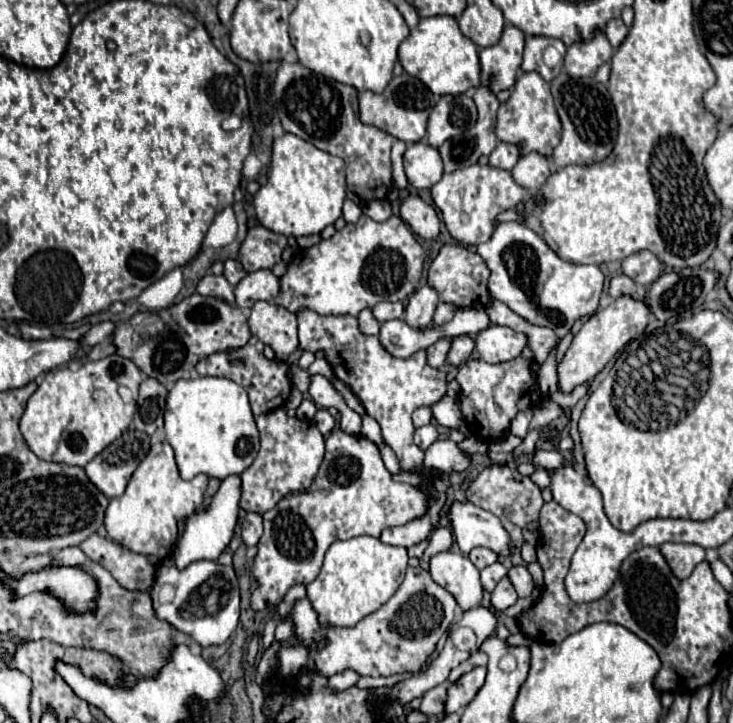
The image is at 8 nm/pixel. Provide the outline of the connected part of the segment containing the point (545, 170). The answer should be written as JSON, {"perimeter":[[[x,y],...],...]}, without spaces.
{"perimeter":[[[529,153],[521,157],[521,161],[515,165],[511,173],[521,187],[529,189],[531,193],[537,193],[551,175],[551,161],[545,155]]]}

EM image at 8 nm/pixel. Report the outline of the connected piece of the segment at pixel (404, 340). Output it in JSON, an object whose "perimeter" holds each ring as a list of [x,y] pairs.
{"perimeter":[[[391,319],[381,323],[379,339],[381,345],[395,357],[411,357],[417,349],[427,349],[435,341],[449,337],[449,327],[427,327],[427,329],[413,329],[403,319]]]}

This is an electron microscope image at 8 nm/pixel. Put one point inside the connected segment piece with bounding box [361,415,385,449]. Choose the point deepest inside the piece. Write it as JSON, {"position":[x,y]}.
{"position":[371,430]}

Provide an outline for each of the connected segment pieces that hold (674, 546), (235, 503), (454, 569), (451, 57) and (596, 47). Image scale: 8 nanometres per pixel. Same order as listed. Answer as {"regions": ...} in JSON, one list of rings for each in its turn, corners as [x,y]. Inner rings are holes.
{"regions":[[[[665,543],[659,547],[665,561],[669,563],[673,575],[677,579],[687,579],[691,571],[705,561],[705,549],[699,545],[685,545],[685,543]]],[[[227,477],[225,481],[221,481],[221,487],[213,495],[209,507],[187,519],[183,535],[181,535],[181,539],[177,543],[177,551],[175,551],[175,565],[179,569],[185,569],[193,561],[201,561],[201,559],[215,561],[215,559],[219,559],[219,555],[227,549],[227,545],[233,539],[235,525],[237,525],[237,513],[240,509],[240,498],[241,479],[239,477]]],[[[437,553],[429,561],[429,573],[435,583],[445,587],[463,609],[481,603],[483,587],[479,569],[463,553]]],[[[451,15],[419,19],[419,25],[413,27],[409,37],[399,45],[399,61],[405,73],[423,81],[435,97],[459,95],[479,85],[479,49],[461,33],[457,19]]],[[[601,33],[589,43],[575,43],[567,49],[565,71],[571,77],[593,77],[597,67],[613,57],[613,49],[607,37]]]]}

